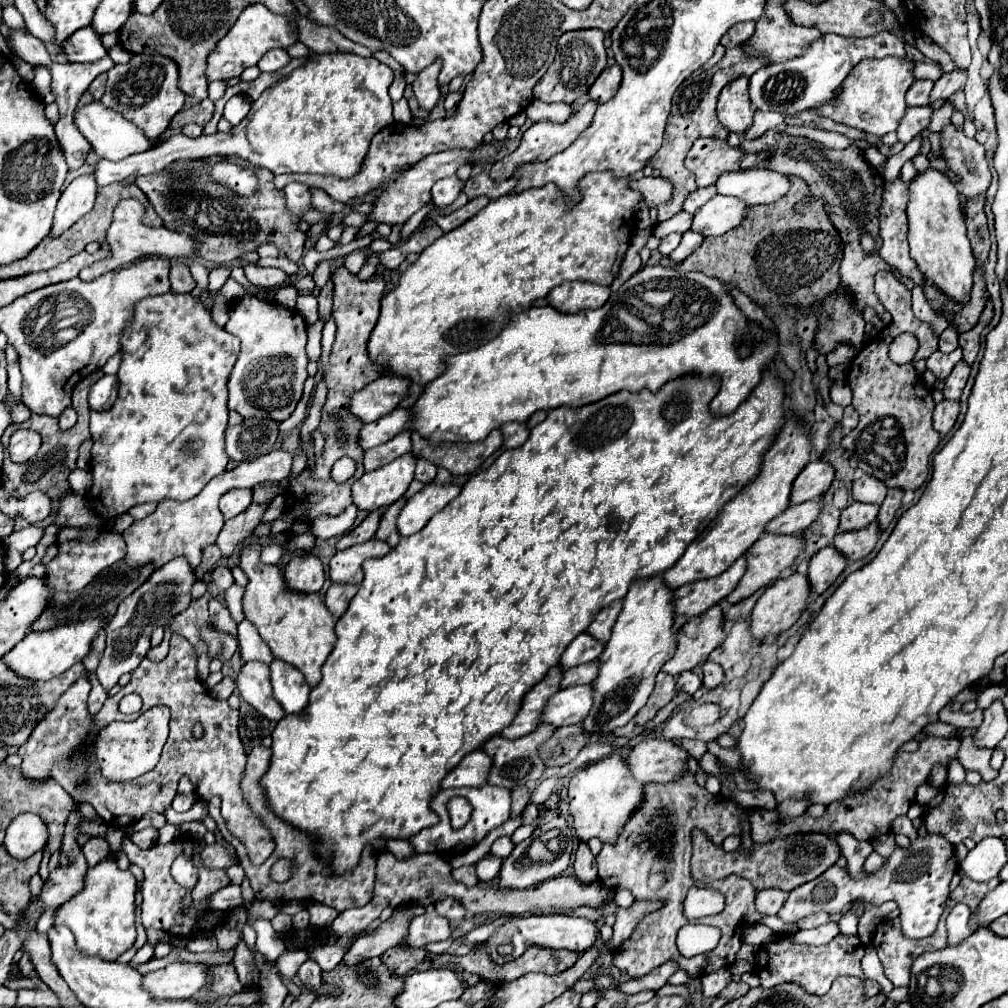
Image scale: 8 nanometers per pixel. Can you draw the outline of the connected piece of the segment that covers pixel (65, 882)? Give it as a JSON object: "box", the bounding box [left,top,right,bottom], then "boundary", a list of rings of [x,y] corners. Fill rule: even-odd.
{"box":[21,812,87,926],"boundary":[[[73,812],[69,822],[67,822],[67,830],[65,830],[65,840],[63,840],[63,850],[71,850],[71,856],[75,858],[73,862],[69,862],[69,866],[57,866],[49,880],[43,884],[41,896],[37,900],[31,900],[29,910],[25,912],[25,918],[21,924],[33,926],[37,924],[41,910],[43,908],[59,908],[61,904],[65,904],[67,900],[71,900],[77,892],[83,890],[83,878],[87,872],[87,862],[81,854],[81,848],[75,844],[75,838],[79,836],[77,832],[77,820],[79,814]]]}

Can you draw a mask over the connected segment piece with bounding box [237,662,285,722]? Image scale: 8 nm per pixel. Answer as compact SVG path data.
M247 662L237 678L239 696L251 704L257 712L261 712L267 720L279 722L285 716L281 704L273 698L269 666L263 662Z

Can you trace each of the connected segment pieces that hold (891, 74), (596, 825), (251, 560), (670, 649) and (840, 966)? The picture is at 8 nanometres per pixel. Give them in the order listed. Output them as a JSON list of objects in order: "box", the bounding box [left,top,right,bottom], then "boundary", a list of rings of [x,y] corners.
[{"box":[817,58,913,136],"boundary":[[[883,58],[883,60],[861,60],[851,74],[845,78],[839,94],[829,104],[817,108],[825,118],[831,118],[839,124],[863,130],[873,136],[883,136],[887,132],[895,132],[901,116],[905,114],[905,92],[913,84],[911,74],[913,62],[909,60],[897,60],[897,58]]]},{"box":[569,754,645,844],"boundary":[[[611,754],[595,764],[581,768],[569,782],[571,816],[577,836],[585,842],[591,838],[599,838],[603,842],[615,844],[629,816],[641,806],[643,788],[645,784],[637,784],[633,780],[633,774],[627,766],[627,758],[623,754]]]},{"box":[241,546,335,688],"boundary":[[[247,546],[241,554],[241,568],[249,578],[249,586],[245,588],[245,598],[243,598],[243,610],[245,610],[245,618],[257,628],[257,632],[261,634],[261,638],[267,642],[267,646],[273,652],[273,658],[283,660],[291,666],[295,666],[297,670],[303,672],[305,680],[309,682],[311,688],[315,688],[321,682],[321,666],[327,660],[327,656],[333,650],[335,644],[335,620],[333,614],[325,608],[325,604],[321,602],[319,594],[299,594],[299,592],[289,592],[285,588],[285,580],[279,572],[277,566],[267,566],[259,562],[259,546]]]},{"box":[581,576,677,734],"boundary":[[[653,576],[647,580],[637,580],[631,584],[629,592],[623,598],[623,608],[617,616],[617,622],[611,630],[611,638],[605,644],[603,654],[599,656],[599,674],[597,680],[593,680],[593,708],[589,710],[589,716],[585,716],[585,722],[581,722],[581,726],[585,728],[585,732],[589,734],[611,734],[615,728],[625,726],[647,702],[649,694],[653,692],[655,686],[655,676],[659,674],[661,666],[673,656],[675,648],[677,648],[677,636],[671,630],[673,626],[673,590],[669,590],[663,582],[661,576]]]},{"box":[753,936,865,996],"boundary":[[[779,936],[757,950],[753,972],[759,976],[763,988],[771,988],[783,982],[795,982],[803,986],[807,992],[815,996],[823,996],[829,992],[833,980],[837,976],[859,976],[863,978],[861,959],[865,954],[865,946],[859,936],[835,936],[825,946],[809,946],[797,944],[791,936]]]}]

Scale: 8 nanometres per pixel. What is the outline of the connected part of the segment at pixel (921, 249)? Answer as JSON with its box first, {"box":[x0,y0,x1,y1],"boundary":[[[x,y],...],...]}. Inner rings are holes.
{"box":[907,170,975,304],"boundary":[[[927,170],[923,174],[917,174],[909,190],[911,196],[907,216],[909,216],[909,246],[913,260],[921,268],[925,280],[937,286],[951,300],[967,304],[973,286],[975,256],[971,252],[971,244],[967,238],[965,218],[961,214],[961,202],[955,184],[939,170]]]}

